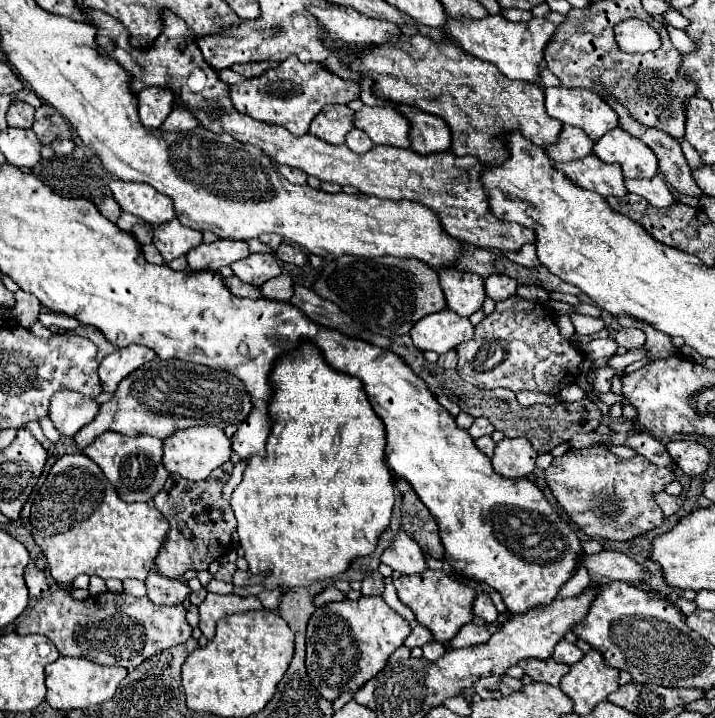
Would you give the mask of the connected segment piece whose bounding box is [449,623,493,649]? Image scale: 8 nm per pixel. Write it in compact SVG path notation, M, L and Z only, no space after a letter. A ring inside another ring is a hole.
M465 625L449 643L449 647L471 647L471 645L479 645L479 643L487 643L491 639L491 631L487 627L479 627L479 625Z

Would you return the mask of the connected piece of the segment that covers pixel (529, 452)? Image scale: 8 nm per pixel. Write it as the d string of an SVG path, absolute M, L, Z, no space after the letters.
M503 439L495 447L493 469L503 477L527 477L535 469L537 451L527 439Z

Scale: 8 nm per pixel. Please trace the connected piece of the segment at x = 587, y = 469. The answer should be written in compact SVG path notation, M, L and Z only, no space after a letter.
M605 445L585 449L569 449L545 469L545 481L569 519L591 539L629 541L663 523L663 511L653 495L663 491L675 473L667 467L655 465L643 455L623 459L613 455Z

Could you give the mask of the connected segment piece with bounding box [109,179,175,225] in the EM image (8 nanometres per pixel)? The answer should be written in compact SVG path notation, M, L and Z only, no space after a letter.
M111 181L109 185L115 201L127 213L133 213L147 223L159 225L167 223L175 217L175 209L171 205L171 197L159 195L155 189L143 183L125 183L125 181Z

